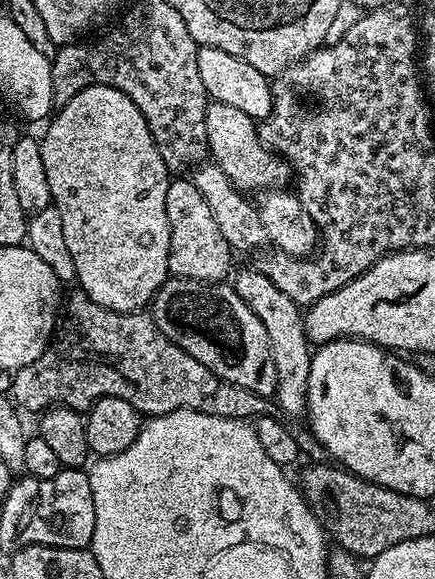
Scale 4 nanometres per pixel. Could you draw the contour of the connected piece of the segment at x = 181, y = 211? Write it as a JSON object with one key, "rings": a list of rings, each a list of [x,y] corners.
{"rings":[[[171,178],[166,208],[170,222],[169,274],[179,279],[195,279],[201,283],[223,282],[231,274],[232,249],[228,241],[224,241],[224,236],[221,235],[220,228],[212,217],[212,208],[208,205],[208,201],[204,201],[200,189],[196,189],[193,178]]]}

